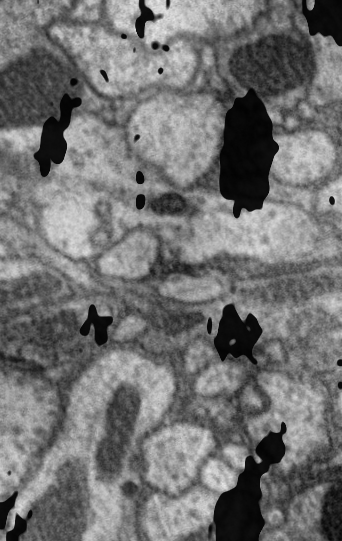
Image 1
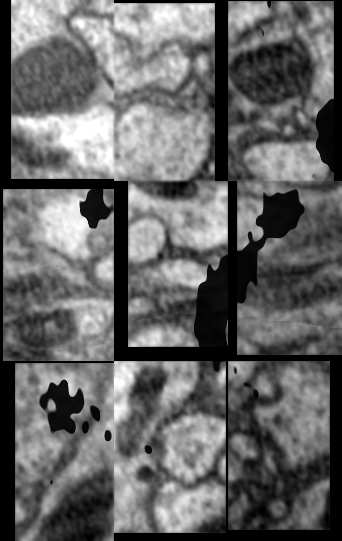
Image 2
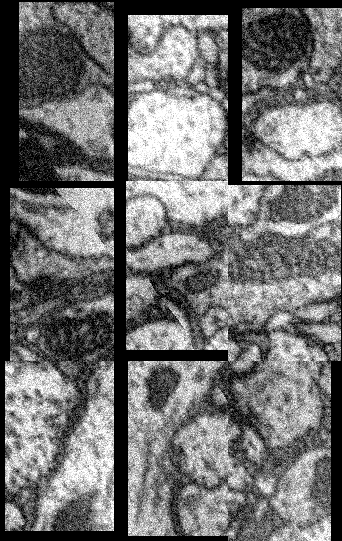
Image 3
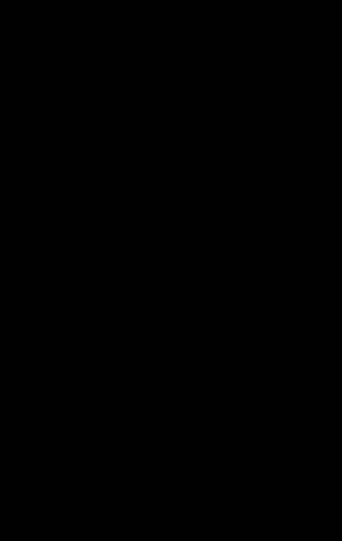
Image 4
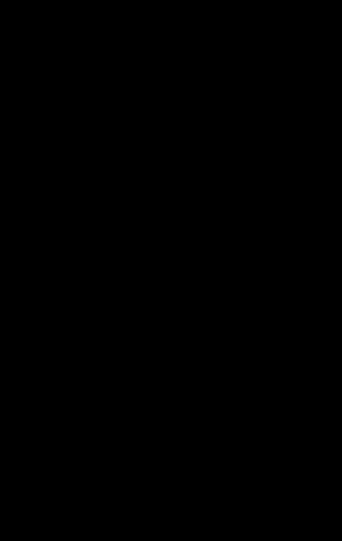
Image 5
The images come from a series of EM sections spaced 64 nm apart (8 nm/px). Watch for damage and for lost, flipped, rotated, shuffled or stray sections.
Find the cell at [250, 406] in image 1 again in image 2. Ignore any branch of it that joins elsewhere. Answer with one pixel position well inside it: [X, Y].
[264, 389]

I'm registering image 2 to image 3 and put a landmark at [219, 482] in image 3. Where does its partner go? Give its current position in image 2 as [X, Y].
[196, 483]

